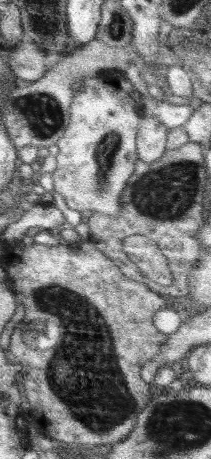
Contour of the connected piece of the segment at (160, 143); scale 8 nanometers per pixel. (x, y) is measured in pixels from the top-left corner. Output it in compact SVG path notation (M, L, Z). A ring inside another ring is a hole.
M144 115L139 125L136 138L136 153L138 160L147 164L159 161L167 148L168 129L159 119L151 115Z

